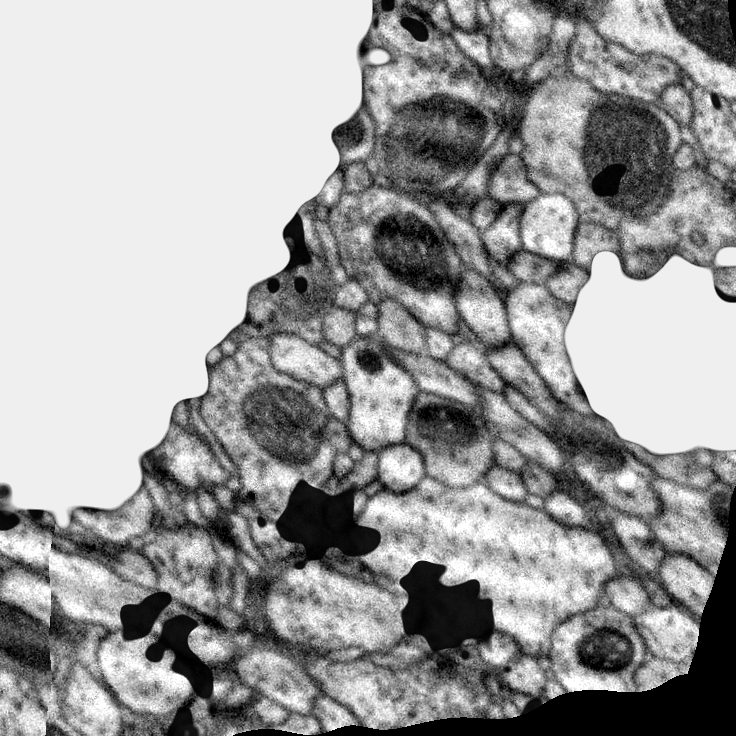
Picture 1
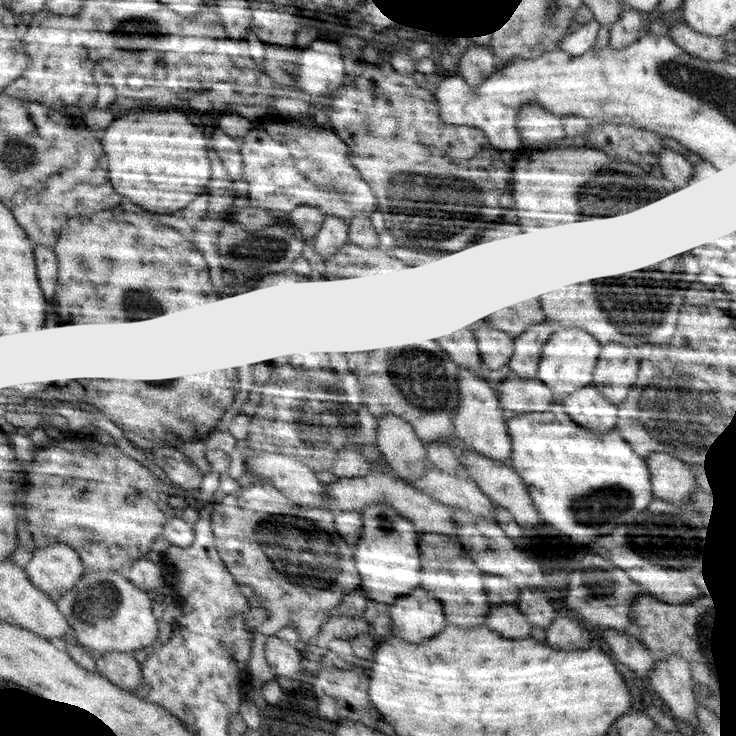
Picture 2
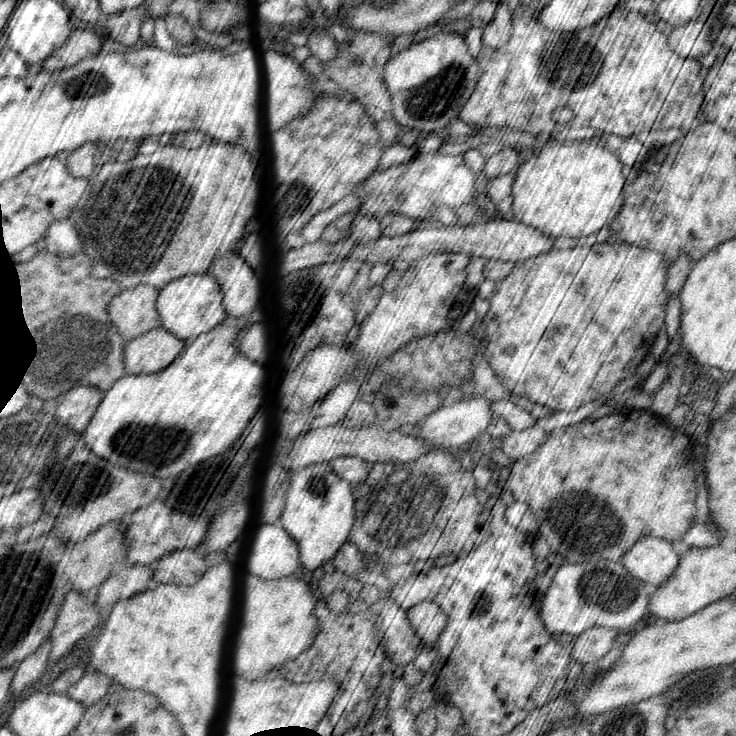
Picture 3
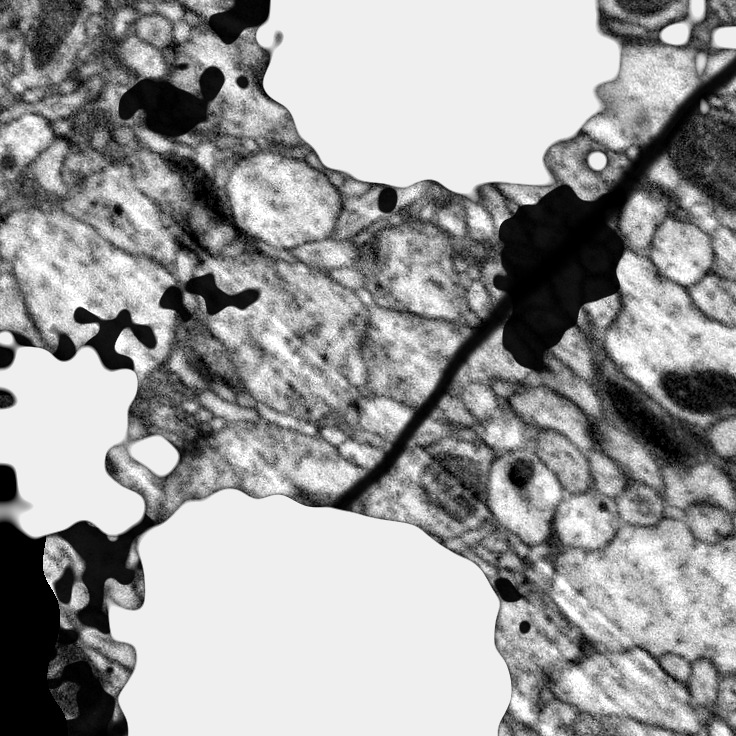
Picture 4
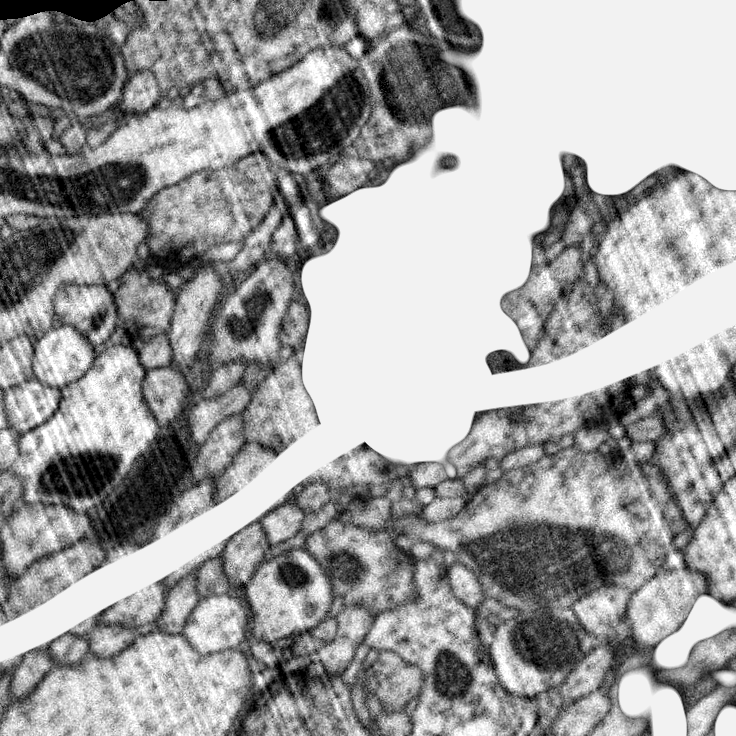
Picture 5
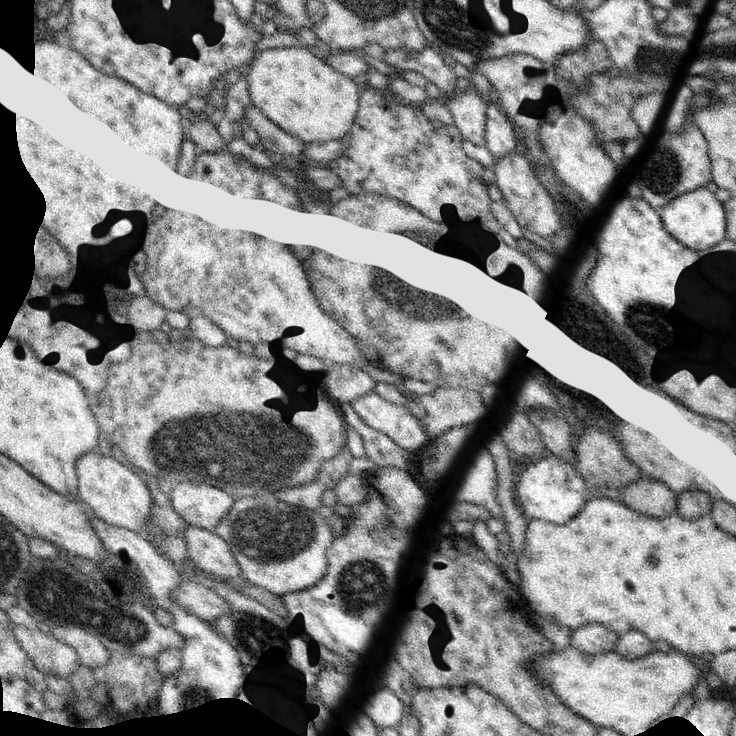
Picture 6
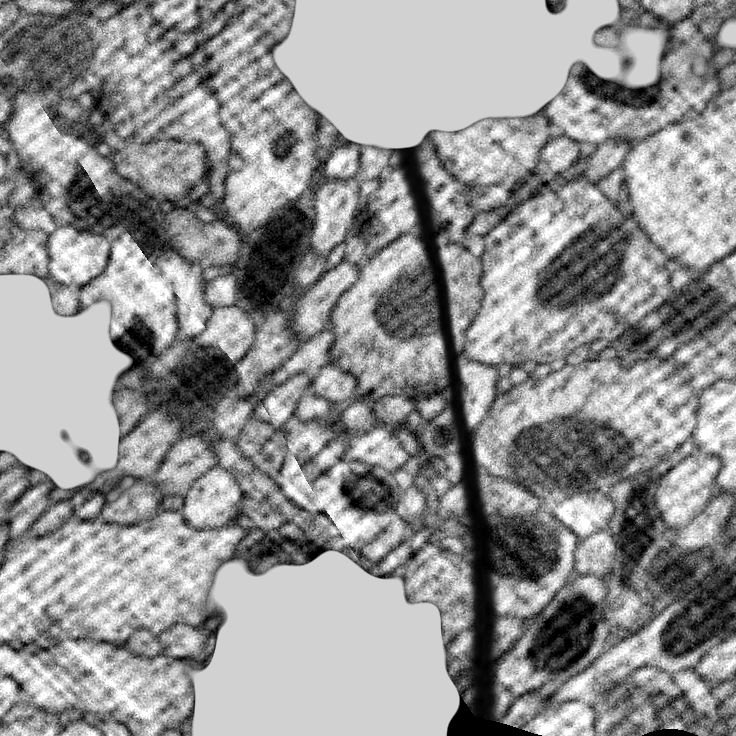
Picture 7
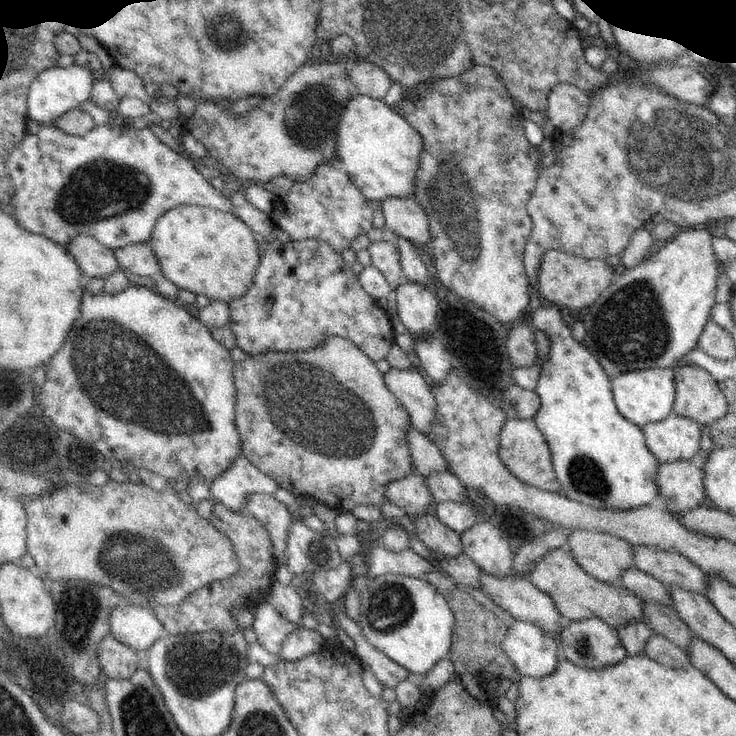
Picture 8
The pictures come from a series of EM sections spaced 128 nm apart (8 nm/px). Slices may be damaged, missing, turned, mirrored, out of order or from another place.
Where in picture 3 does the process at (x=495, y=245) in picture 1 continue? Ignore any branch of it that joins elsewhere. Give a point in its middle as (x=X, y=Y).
(x=241, y=290)

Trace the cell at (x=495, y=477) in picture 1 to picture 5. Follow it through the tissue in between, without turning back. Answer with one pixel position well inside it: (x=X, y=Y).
(x=183, y=596)

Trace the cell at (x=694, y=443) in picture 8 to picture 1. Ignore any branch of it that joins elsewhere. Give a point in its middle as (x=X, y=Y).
(x=572, y=286)

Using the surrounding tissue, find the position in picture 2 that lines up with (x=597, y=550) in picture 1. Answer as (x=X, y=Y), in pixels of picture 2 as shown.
(x=599, y=681)

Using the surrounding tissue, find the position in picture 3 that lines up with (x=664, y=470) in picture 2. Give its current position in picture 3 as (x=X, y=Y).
(x=72, y=414)

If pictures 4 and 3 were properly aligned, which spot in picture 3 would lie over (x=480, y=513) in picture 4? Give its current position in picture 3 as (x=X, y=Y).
(x=370, y=536)

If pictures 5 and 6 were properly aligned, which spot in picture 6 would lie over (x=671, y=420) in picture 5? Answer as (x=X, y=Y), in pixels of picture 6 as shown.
(x=120, y=302)

